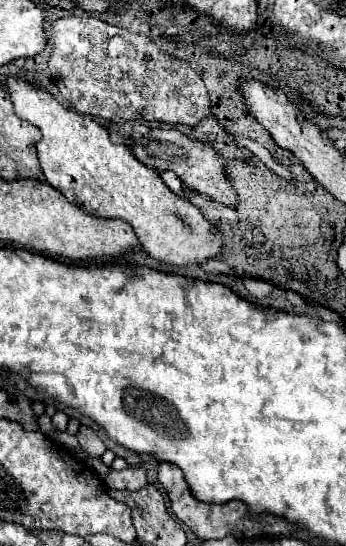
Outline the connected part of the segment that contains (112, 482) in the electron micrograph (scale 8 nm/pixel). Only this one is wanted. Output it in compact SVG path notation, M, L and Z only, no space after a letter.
M126 467L122 471L110 471L104 479L104 483L112 489L126 489L126 491L138 491L148 485L146 481L146 469L144 467Z

